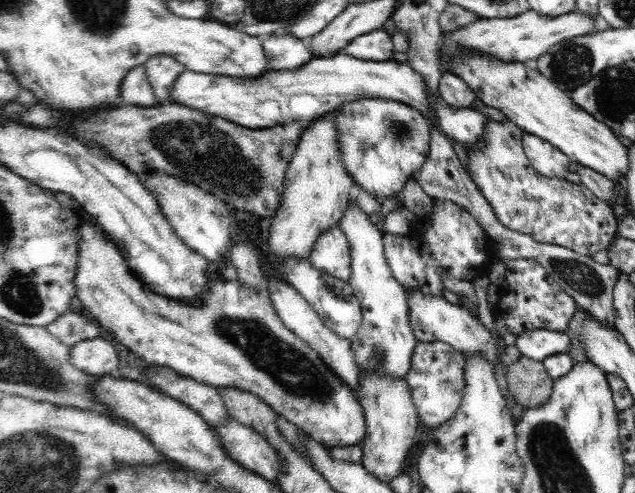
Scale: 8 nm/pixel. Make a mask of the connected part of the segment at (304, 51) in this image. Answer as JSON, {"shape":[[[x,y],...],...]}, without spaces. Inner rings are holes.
{"shape":[[[290,31],[272,33],[260,39],[262,50],[268,61],[268,69],[295,69],[306,64],[313,57],[307,41],[296,37]]]}

